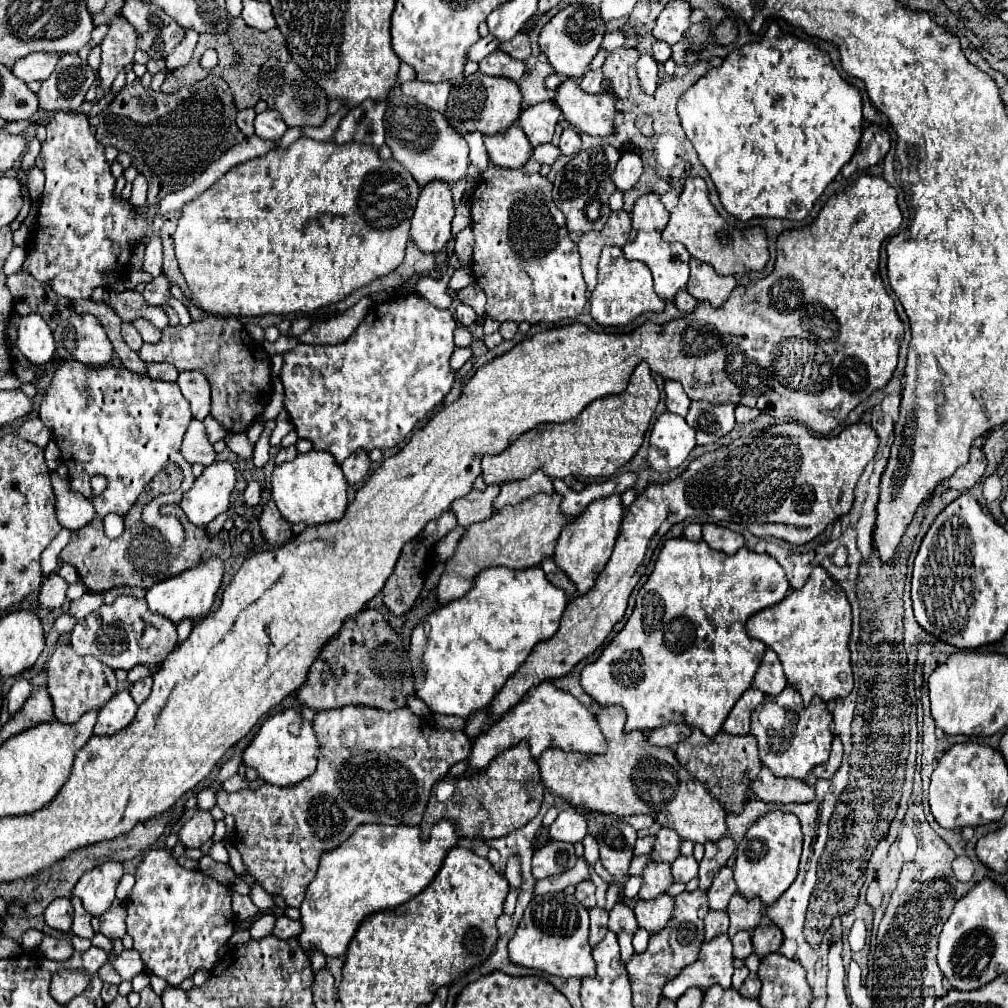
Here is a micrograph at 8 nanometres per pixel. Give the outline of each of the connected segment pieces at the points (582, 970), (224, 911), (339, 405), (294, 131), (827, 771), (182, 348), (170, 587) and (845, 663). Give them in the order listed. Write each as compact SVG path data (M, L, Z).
M565 892L535 896L509 940L509 958L513 964L537 968L565 980L591 978L595 974L595 960L589 946L589 910Z
M151 850L137 868L137 882L127 898L127 934L133 938L133 948L141 954L141 960L149 972L179 986L185 978L191 978L199 968L211 970L217 962L217 950L233 934L233 910L227 886L215 882L201 870L187 870L167 850Z
M417 294L395 302L373 306L355 334L337 346L299 344L285 354L281 382L285 386L285 410L299 438L309 438L315 450L331 452L341 464L355 450L387 450L405 440L415 426L447 396L455 374L449 368L453 354L453 332L457 322L451 310L431 306Z
M289 128L281 140L275 142L275 148L289 148L295 140L303 138L303 128Z
M833 736L833 750L827 762L823 762L821 766L815 766L811 772L815 774L815 778L833 778L833 774L837 772L837 768L841 768L841 758L843 758L843 744L837 736Z
M205 316L201 322L189 322L189 326L167 326L163 328L163 336L155 344L143 344L139 350L143 362L167 362L175 366L179 372L199 370L207 376L211 384L211 416L227 430L227 432L247 432L247 428L257 422L263 414L265 406L271 400L273 384L271 384L271 358L267 356L263 344L255 342L245 330L239 318L217 318Z
M211 558L207 562L201 562L201 566L187 570L185 574L179 574L177 578L167 578L165 582L159 582L157 586L149 588L145 594L145 602L151 612L169 618L173 624L179 624L185 618L197 620L211 610L215 594L221 586L221 576L223 576L223 564L217 558Z
M823 566L813 568L803 588L793 590L779 604L765 608L765 612L753 614L747 620L747 634L777 652L783 662L787 682L795 686L805 704L809 704L815 696L829 702L851 692L851 606L841 584L837 584Z

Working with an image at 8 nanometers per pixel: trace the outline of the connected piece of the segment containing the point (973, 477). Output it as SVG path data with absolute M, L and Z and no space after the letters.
M973 446L969 462L965 466L957 468L955 474L949 478L949 488L953 488L953 490L969 490L969 488L973 488L977 484L977 480L983 476L985 466L987 466L985 454L981 452L979 446Z

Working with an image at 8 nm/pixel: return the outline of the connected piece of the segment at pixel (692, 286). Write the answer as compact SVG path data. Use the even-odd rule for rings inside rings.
M691 258L691 278L687 284L687 292L695 300L707 300L713 308L719 308L729 298L735 286L737 282L733 280L733 276L719 276L713 266Z

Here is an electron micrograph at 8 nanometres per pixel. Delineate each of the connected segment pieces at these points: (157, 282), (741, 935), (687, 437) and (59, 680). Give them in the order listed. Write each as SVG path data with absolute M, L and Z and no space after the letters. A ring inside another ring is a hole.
M167 276L153 278L153 280L147 284L145 292L143 292L143 298L147 298L145 302L151 304L151 306L155 306L155 304L167 304L165 296L167 296L167 292L169 292L169 284L171 284L171 282L169 282Z
M747 930L737 932L733 938L733 956L735 958L747 958L749 954L753 954L753 942L751 942L751 934Z
M665 412L655 420L649 436L647 466L655 472L677 468L689 458L695 446L695 430L685 422L685 418Z
M57 646L47 664L47 688L53 698L55 718L63 724L77 722L87 710L103 706L117 688L115 672L95 658L77 656L71 646Z

